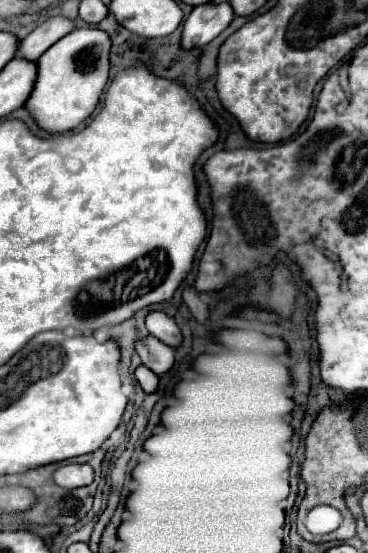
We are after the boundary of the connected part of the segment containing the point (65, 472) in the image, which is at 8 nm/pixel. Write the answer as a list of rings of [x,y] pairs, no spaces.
[[[67,464],[54,472],[54,482],[62,488],[80,488],[94,480],[94,468],[88,464]]]

